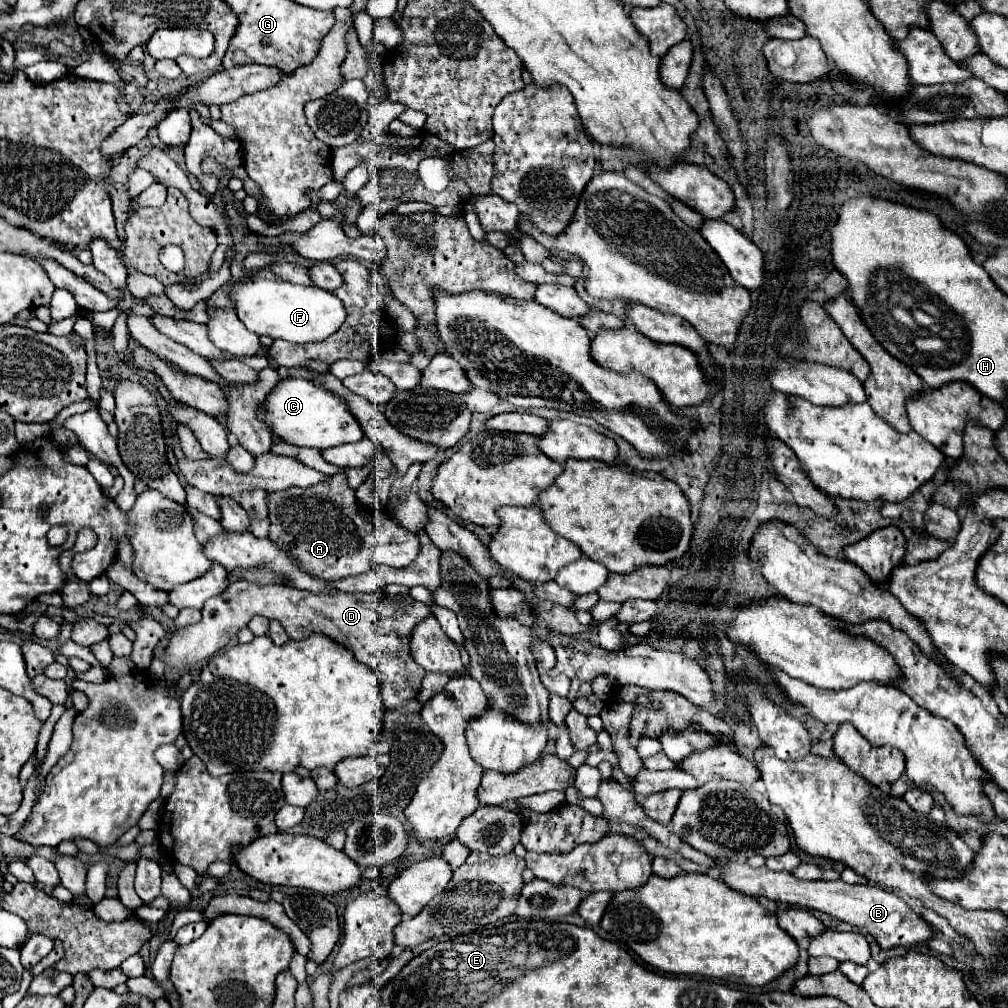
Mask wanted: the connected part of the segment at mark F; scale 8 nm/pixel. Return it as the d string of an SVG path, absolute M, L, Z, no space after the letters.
M259 268L255 276L251 274L247 280L241 280L231 286L231 300L235 304L235 312L239 320L257 336L271 336L289 340L295 344L319 342L339 330L345 322L343 302L315 286L299 286L277 278L271 270Z

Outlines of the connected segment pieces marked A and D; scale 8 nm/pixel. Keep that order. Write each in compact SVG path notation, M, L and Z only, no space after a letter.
M343 472L327 476L325 482L319 482L309 488L289 488L281 492L269 492L267 508L269 508L269 522L271 522L269 540L281 550L285 550L289 558L293 558L293 562L301 566L301 570L313 574L315 578L339 580L339 578L363 574L379 564L405 568L419 556L419 548L421 548L419 538L413 538L413 534L405 534L401 526L397 526L385 516L379 516L373 522L373 518L361 510L355 498L355 490L349 488L347 476Z
M235 582L229 584L219 596L209 598L201 612L203 618L197 624L181 628L165 648L167 664L171 664L181 674L185 672L185 666L191 666L193 672L203 664L203 660L225 648L227 642L241 628L245 628L255 614L259 614L269 620L279 620L293 640L303 640L317 632L353 650L357 662L363 662L377 674L387 710L399 708L407 700L417 698L421 690L425 670L421 670L421 666L417 666L413 662L413 656L409 654L409 630L413 630L413 622L421 622L421 618L431 612L425 604L413 600L409 594L391 596L385 590L377 590L375 594L315 594L291 586L257 586L253 582Z

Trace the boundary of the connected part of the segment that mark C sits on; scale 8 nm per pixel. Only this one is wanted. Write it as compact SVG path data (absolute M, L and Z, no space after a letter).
M285 378L277 382L277 386L265 396L257 418L271 430L275 438L293 446L325 450L345 442L359 442L363 438L363 430L345 406L345 402L325 392L323 388L317 388L317 384L305 378Z

